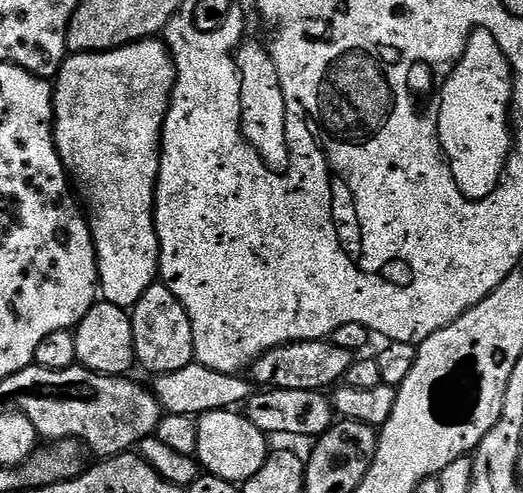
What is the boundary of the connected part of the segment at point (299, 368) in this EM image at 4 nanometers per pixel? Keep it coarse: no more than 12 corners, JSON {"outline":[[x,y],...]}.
{"outline":[[331,339],[266,350],[250,365],[257,389],[324,392],[354,353]]}

